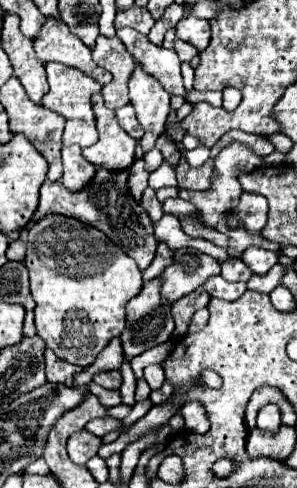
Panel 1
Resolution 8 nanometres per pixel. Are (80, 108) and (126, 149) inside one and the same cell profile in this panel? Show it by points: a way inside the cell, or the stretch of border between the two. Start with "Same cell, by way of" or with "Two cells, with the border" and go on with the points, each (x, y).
Two cells, with the border (83, 148), (91, 147), (99, 140), (91, 98), (92, 95), (101, 92)

